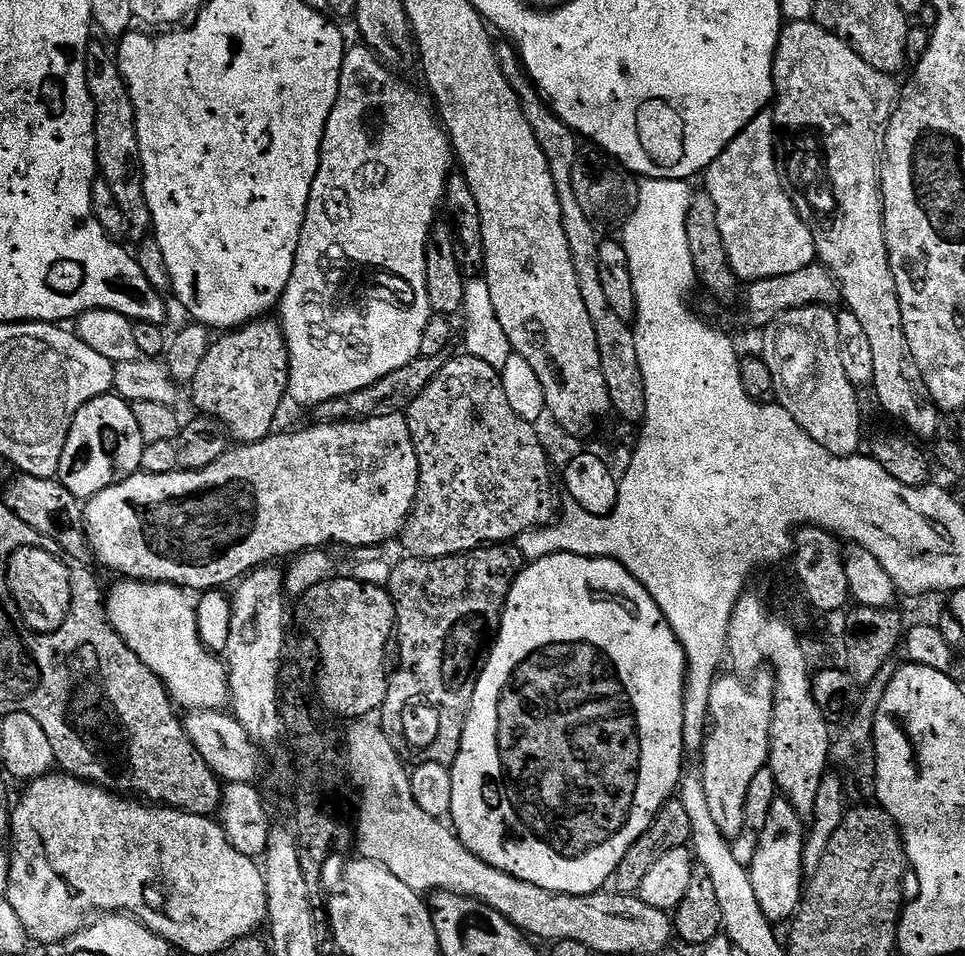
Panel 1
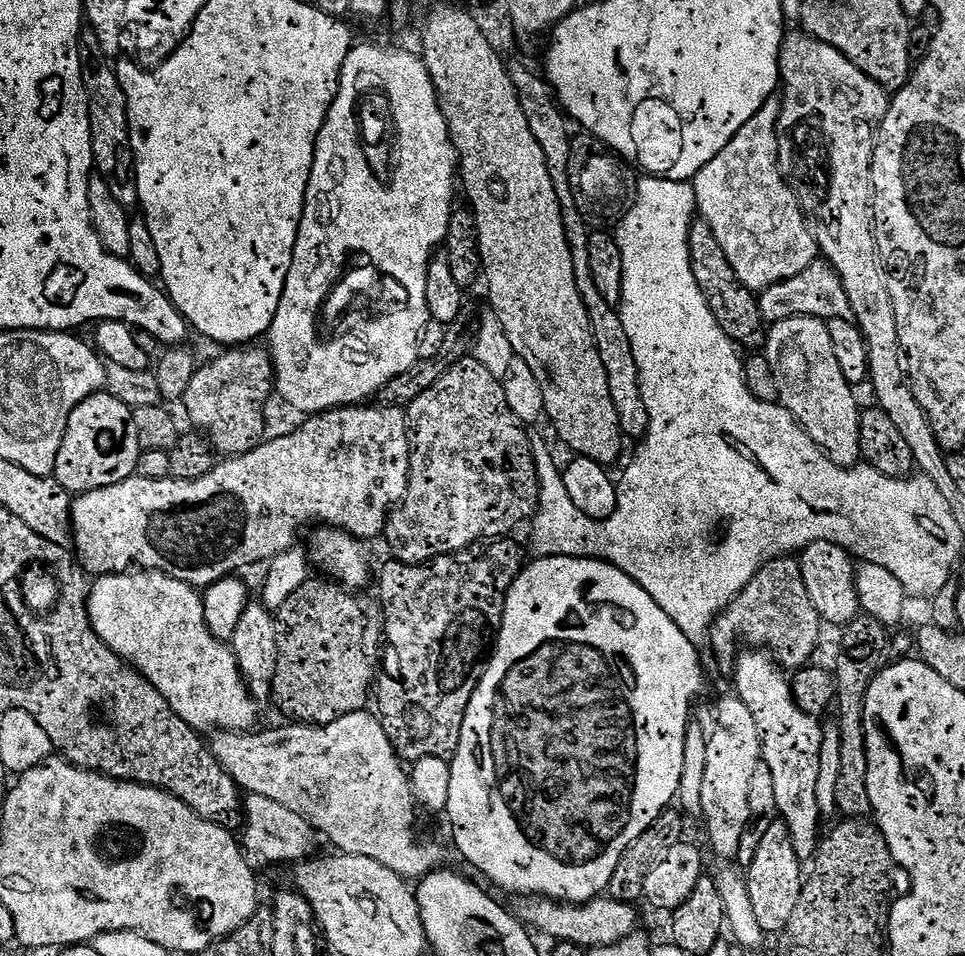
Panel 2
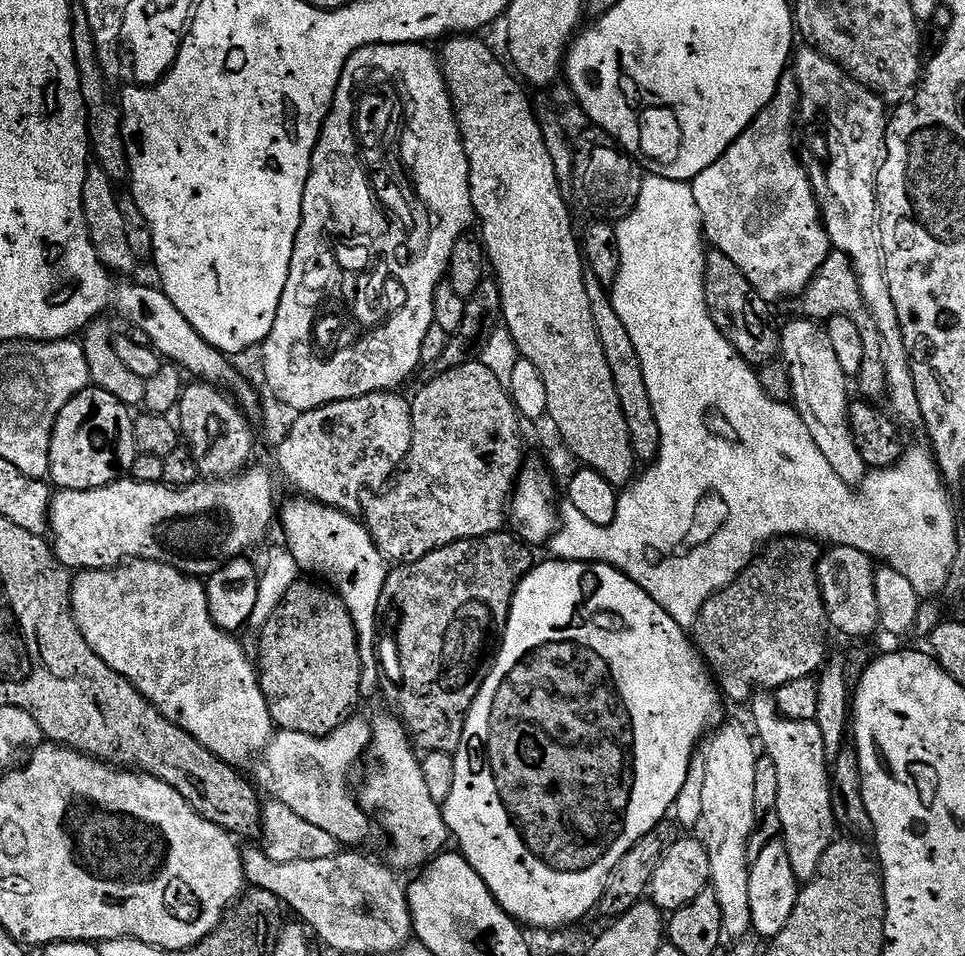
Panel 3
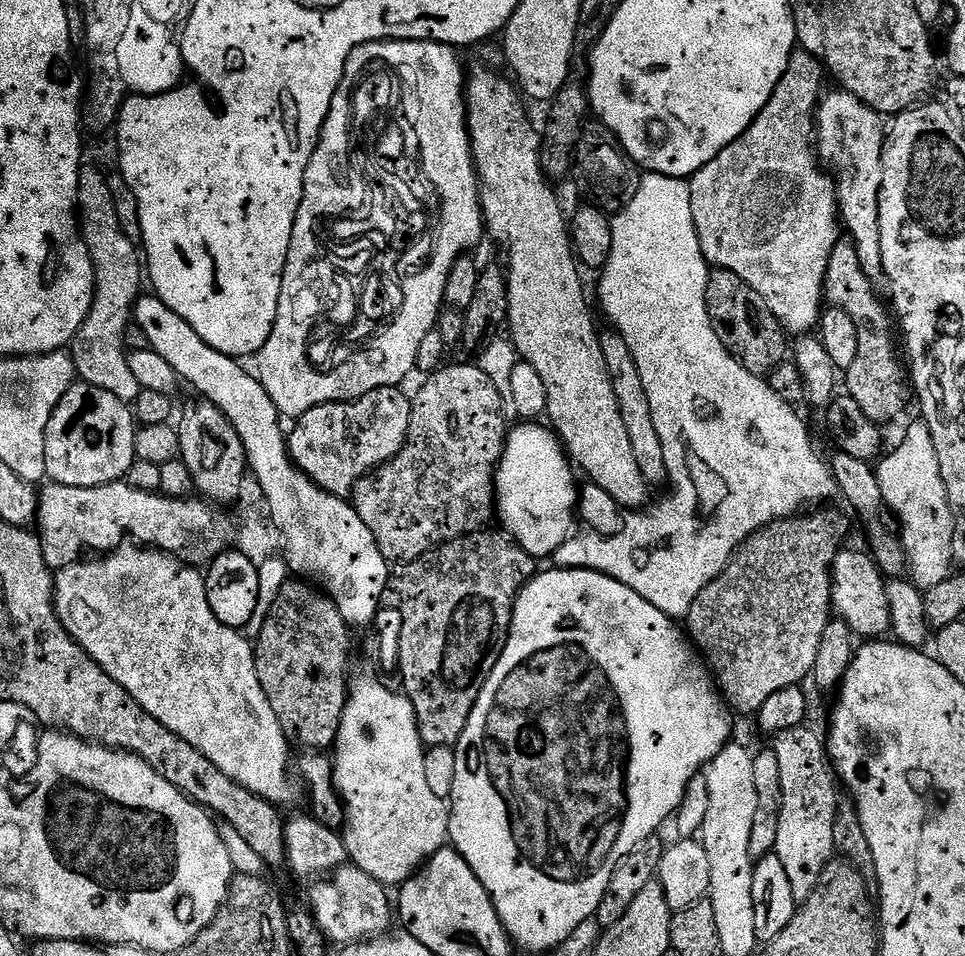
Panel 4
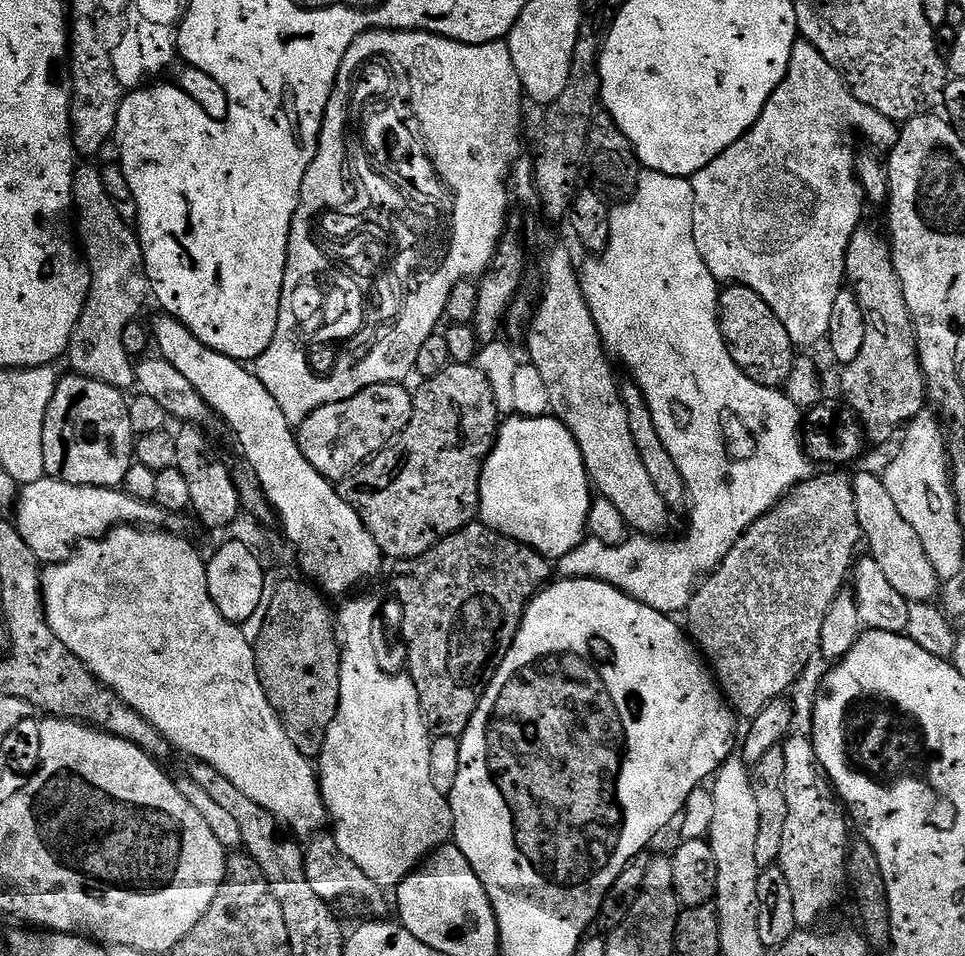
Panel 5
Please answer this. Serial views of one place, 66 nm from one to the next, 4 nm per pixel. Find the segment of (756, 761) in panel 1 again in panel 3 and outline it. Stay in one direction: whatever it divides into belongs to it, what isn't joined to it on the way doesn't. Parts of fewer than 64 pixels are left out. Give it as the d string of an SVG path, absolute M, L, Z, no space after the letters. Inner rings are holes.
M725 723L707 741L709 744L706 749L706 782L702 789L702 814L704 815L702 828L708 831L706 847L712 875L710 888L716 893L718 906L722 906L724 935L728 938L749 935L752 932L748 840L752 836L752 831L756 829L754 766L758 755L758 744L753 733L749 732L740 724Z

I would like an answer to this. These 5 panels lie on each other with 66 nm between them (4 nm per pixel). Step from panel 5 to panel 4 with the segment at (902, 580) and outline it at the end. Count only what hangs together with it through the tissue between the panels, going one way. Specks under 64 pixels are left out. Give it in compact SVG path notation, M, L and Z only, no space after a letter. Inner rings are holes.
M845 452L835 453L833 460L830 460L832 476L836 480L839 495L844 496L851 508L860 514L867 530L868 540L870 542L871 555L879 566L885 577L896 578L903 575L906 570L906 557L904 554L903 544L900 543L899 537L885 520L878 518L885 515L886 505L882 498L881 486L877 480L875 469L862 459L853 458Z

